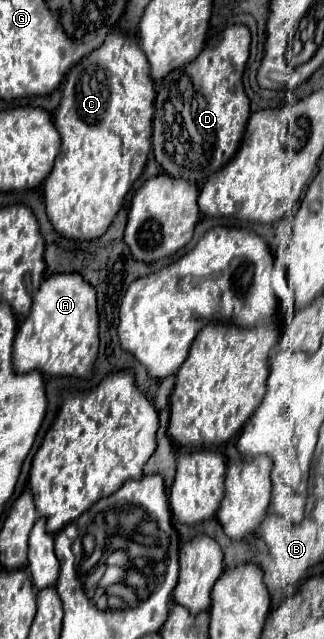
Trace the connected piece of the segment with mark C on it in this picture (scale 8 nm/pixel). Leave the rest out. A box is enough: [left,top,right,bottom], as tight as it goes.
[45,33,155,239]

